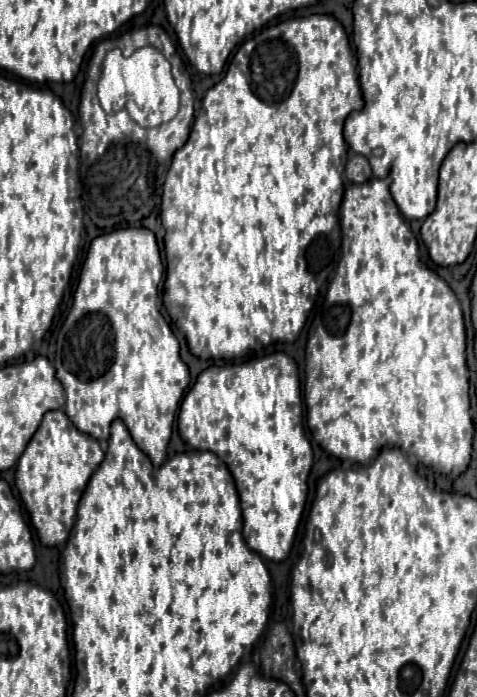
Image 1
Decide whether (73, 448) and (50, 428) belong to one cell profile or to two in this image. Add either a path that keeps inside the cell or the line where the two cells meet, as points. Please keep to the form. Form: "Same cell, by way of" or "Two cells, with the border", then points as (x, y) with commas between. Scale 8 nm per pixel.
Same cell, by way of (63, 450), (57, 441)

